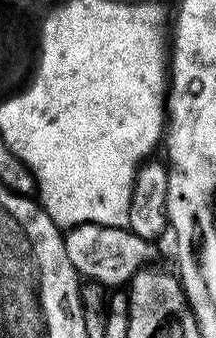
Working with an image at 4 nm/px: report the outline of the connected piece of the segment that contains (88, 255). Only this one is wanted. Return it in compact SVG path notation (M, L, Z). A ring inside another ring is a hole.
M80 224L69 229L64 236L64 245L67 257L76 272L105 288L122 288L131 283L136 273L151 261L149 259L153 248L149 241L135 235L127 227L104 227L101 224Z

